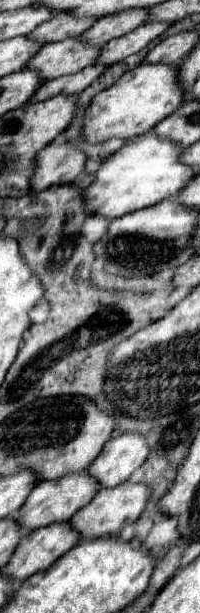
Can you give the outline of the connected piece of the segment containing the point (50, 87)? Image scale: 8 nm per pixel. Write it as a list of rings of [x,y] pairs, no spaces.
[[[90,65],[74,75],[64,75],[58,79],[50,79],[44,85],[40,85],[40,89],[34,93],[34,97],[30,101],[44,101],[50,99],[54,95],[80,95],[88,85],[92,85],[104,71],[108,69],[108,65]]]

